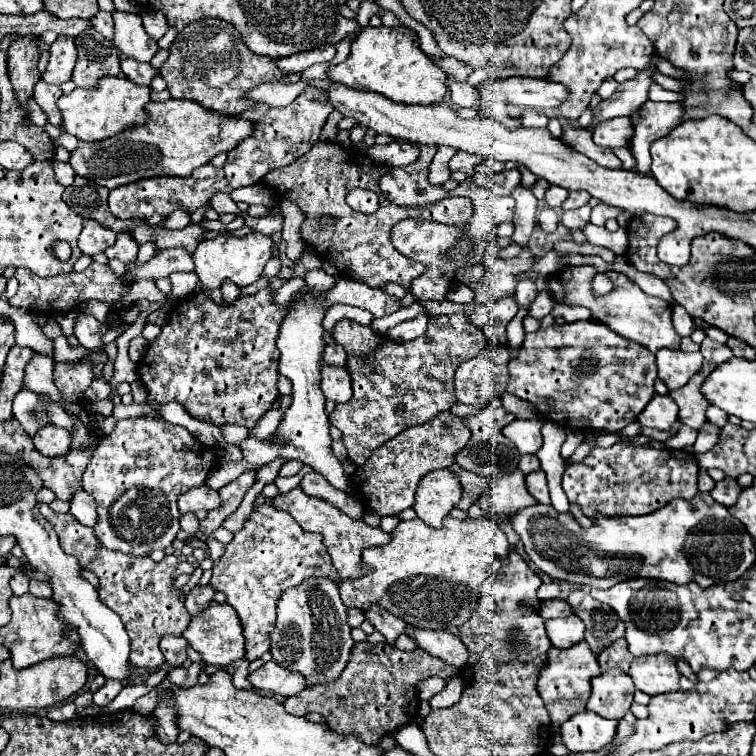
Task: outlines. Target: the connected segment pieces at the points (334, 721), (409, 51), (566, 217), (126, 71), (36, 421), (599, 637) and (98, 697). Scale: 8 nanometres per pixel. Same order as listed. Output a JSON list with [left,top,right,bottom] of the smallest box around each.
[[283,641,461,745],[329,27,447,105],[561,205,591,229],[121,57,159,85],[13,389,49,437],[571,597,625,655],[93,679,125,707]]

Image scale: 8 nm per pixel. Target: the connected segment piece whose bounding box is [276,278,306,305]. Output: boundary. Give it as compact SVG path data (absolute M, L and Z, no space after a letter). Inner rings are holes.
M292 278L287 281L276 292L276 301L278 305L286 304L290 298L299 291L299 289L305 286L305 281L302 278Z

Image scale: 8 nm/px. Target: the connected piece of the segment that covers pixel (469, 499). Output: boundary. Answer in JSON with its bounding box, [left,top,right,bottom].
[457,469,489,511]

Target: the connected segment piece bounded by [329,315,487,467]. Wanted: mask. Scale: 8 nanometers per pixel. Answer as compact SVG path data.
M465 315L431 317L427 333L413 339L413 341L395 341L389 335L375 333L371 327L363 327L355 321L349 321L349 319L341 319L333 327L331 333L333 333L335 341L339 345L343 345L347 355L349 355L347 371L353 379L353 397L349 403L337 405L335 411L329 415L329 419L331 419L331 425L341 429L349 461L357 467L365 465L365 461L369 459L369 455L377 447L381 447L385 441L399 435L403 429L413 427L413 425L423 425L425 421L431 421L439 413L451 411L451 407L457 405L455 387L453 387L455 369L463 361L477 357L487 347L487 339L485 339L483 329L475 327Z

